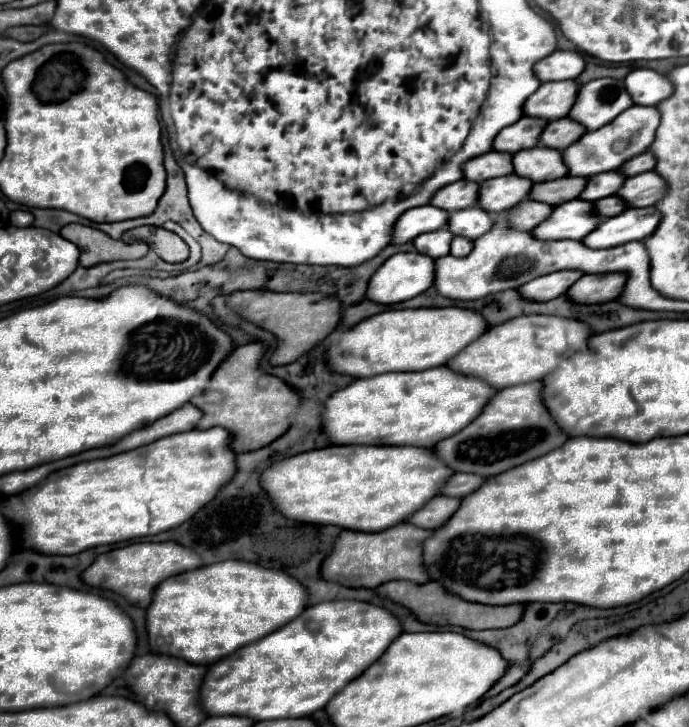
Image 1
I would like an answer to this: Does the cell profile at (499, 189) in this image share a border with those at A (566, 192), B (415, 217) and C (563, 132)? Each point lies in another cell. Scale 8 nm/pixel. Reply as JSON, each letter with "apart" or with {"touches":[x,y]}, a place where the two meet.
{"A":{"touches":[529,192]},"B":"apart","C":"apart"}

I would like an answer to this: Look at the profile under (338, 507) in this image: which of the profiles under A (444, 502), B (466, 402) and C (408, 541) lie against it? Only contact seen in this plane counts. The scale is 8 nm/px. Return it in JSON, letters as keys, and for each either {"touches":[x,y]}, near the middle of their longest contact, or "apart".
{"A":{"touches":[421,506]},"B":{"touches":[381,445]},"C":{"touches":[370,531]}}

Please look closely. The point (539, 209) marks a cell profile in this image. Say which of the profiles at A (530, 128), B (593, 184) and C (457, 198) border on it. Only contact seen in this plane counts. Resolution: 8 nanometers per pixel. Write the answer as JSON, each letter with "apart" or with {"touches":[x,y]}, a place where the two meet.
{"A":"apart","B":"apart","C":"apart"}

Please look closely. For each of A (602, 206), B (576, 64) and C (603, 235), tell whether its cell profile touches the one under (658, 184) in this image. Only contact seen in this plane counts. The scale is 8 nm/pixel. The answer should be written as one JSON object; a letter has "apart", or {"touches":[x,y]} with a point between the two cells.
{"A":{"touches":[621,199]},"B":"apart","C":{"touches":[640,207]}}

